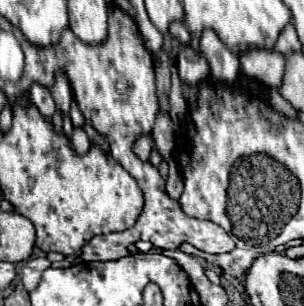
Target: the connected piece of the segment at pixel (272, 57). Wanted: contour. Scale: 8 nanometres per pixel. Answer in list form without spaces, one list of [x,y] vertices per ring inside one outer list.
[[[250,49],[240,55],[240,67],[268,87],[280,87],[286,73],[286,57],[268,49]]]

